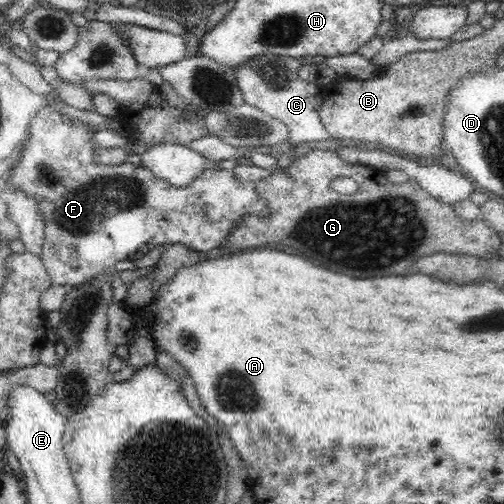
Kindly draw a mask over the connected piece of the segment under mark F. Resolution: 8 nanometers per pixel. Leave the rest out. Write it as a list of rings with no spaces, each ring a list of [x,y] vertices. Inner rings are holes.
[[[52,86],[52,92],[44,96],[47,104],[40,106],[31,120],[31,124],[28,128],[28,140],[22,142],[22,148],[19,152],[19,156],[16,159],[16,163],[10,168],[8,174],[8,180],[4,179],[4,186],[12,187],[14,191],[24,192],[24,195],[30,196],[30,198],[36,201],[36,207],[42,215],[42,221],[44,221],[44,244],[42,249],[41,259],[43,260],[43,265],[48,271],[48,275],[51,278],[51,284],[54,286],[65,286],[66,288],[73,288],[82,284],[82,282],[88,282],[92,278],[96,278],[102,275],[107,270],[115,267],[117,262],[122,262],[123,260],[137,261],[139,258],[146,256],[150,250],[156,248],[158,244],[183,244],[188,248],[190,252],[200,251],[205,255],[205,253],[216,246],[220,246],[220,243],[224,241],[224,238],[230,234],[230,230],[238,224],[238,218],[244,216],[244,214],[257,214],[258,216],[266,216],[268,214],[268,209],[266,209],[266,201],[258,197],[256,193],[256,187],[254,183],[250,181],[238,181],[234,177],[232,171],[226,171],[224,169],[218,169],[217,171],[204,171],[198,178],[195,178],[188,186],[174,187],[168,184],[164,179],[158,178],[153,172],[146,167],[138,167],[132,164],[124,165],[108,165],[100,164],[95,160],[95,154],[97,153],[98,146],[95,146],[94,138],[98,132],[90,125],[84,123],[84,120],[79,120],[79,118],[70,118],[64,113],[55,109],[56,105],[61,100],[59,92],[55,90]]]

